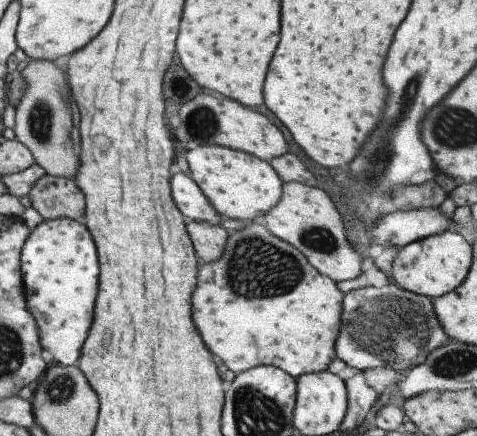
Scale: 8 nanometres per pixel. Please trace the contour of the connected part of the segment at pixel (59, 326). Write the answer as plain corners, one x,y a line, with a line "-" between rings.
69,218
43,220
29,231
21,247
20,271
25,304
37,325
39,346
51,354
55,364
75,365
94,318
99,274
87,228

